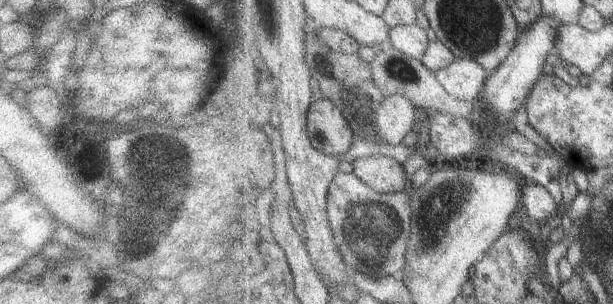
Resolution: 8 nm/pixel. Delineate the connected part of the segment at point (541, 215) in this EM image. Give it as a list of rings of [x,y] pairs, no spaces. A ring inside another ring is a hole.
[[[528,183],[523,189],[523,206],[524,213],[532,218],[540,220],[548,220],[554,216],[561,215],[562,206],[549,188],[544,185],[536,185]]]

